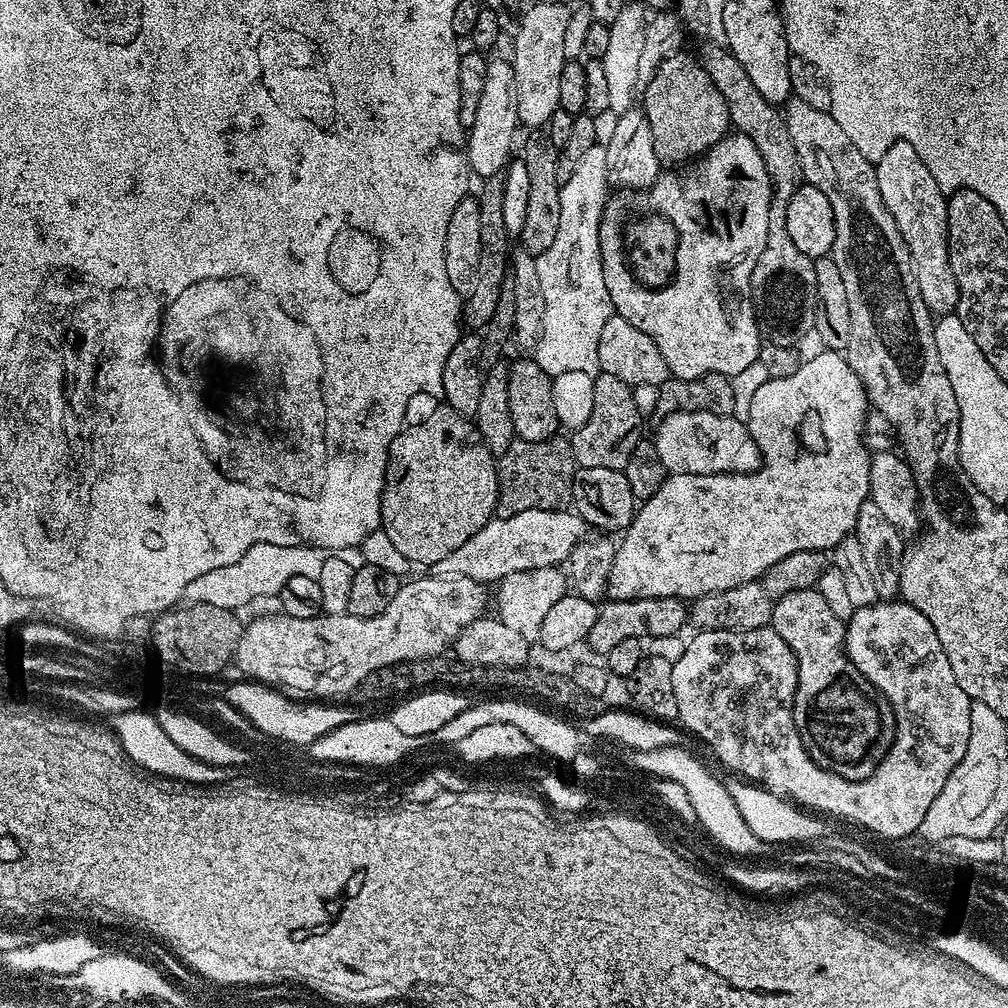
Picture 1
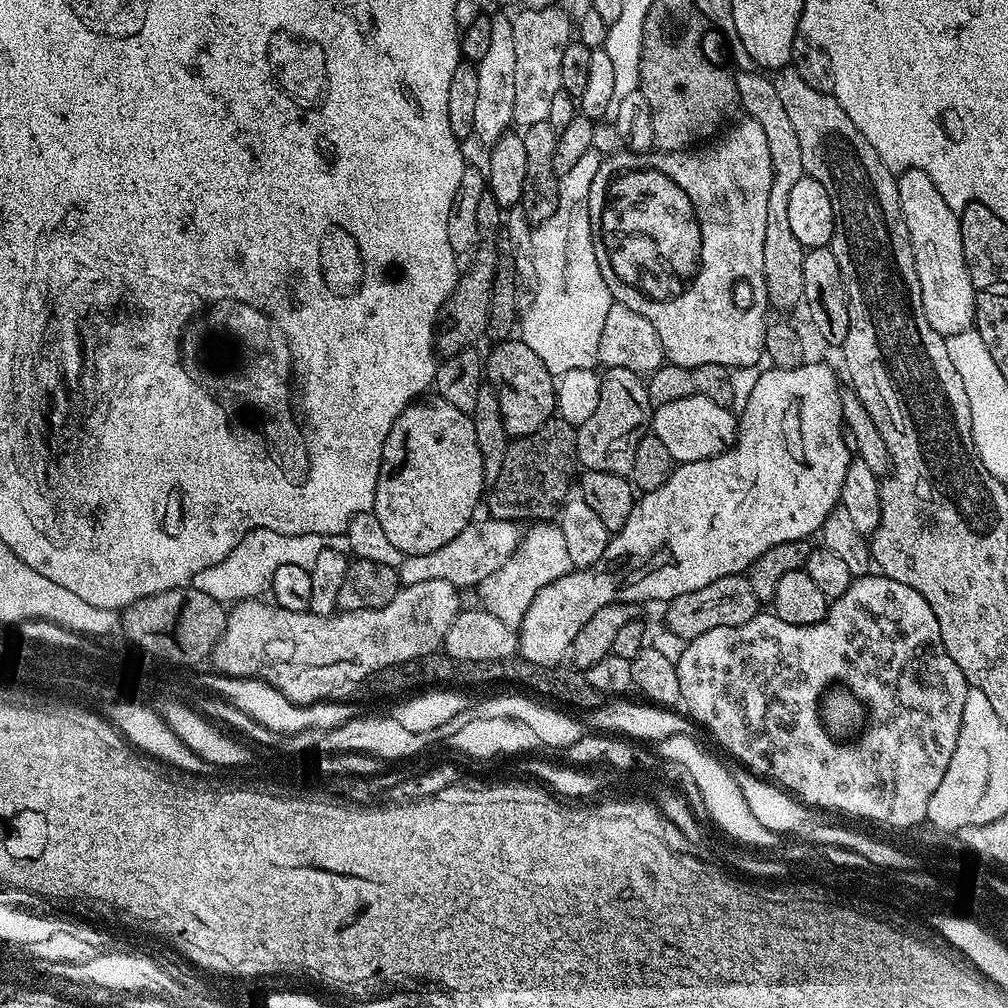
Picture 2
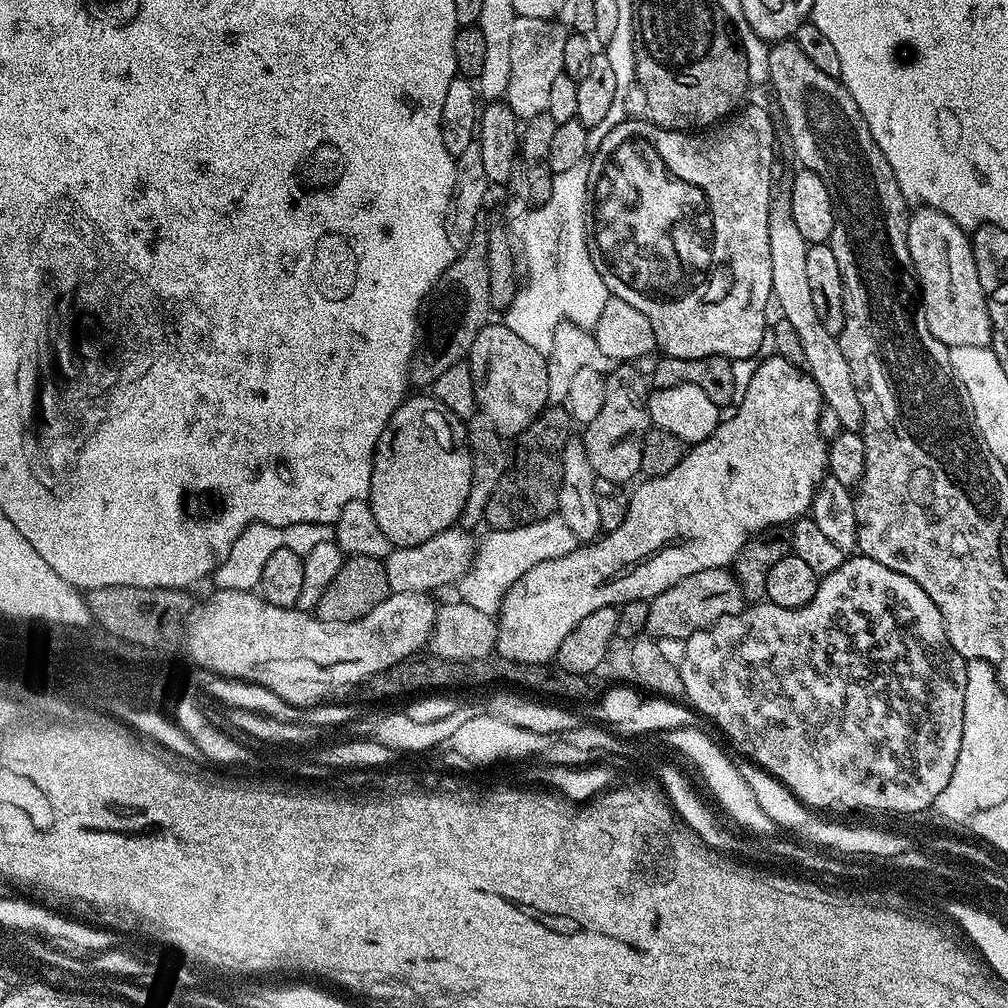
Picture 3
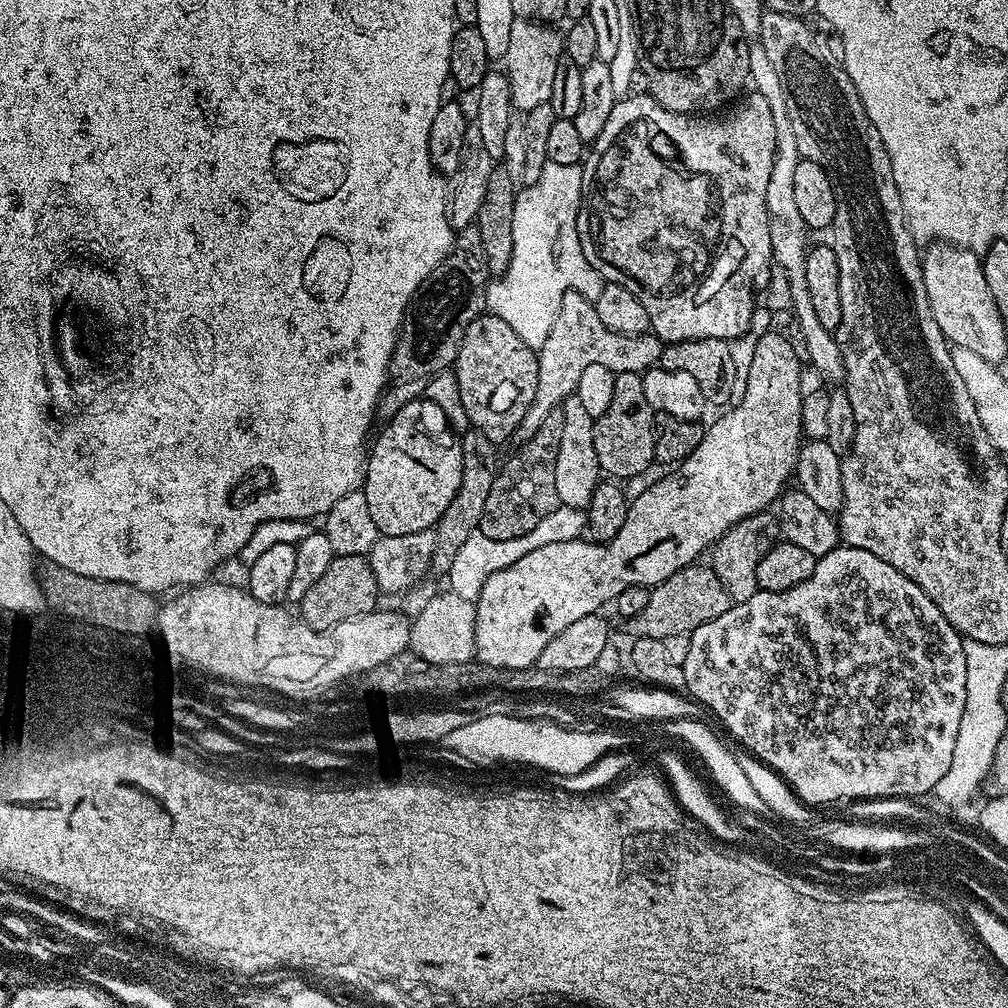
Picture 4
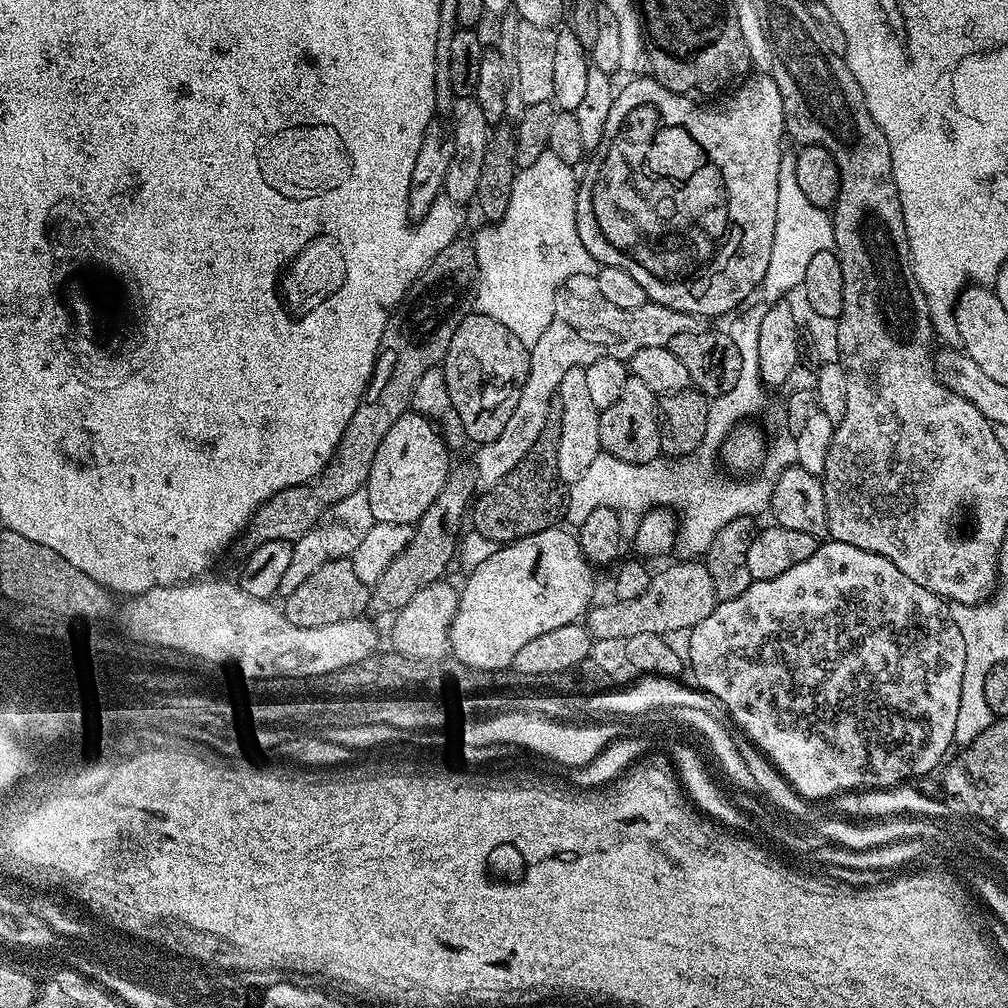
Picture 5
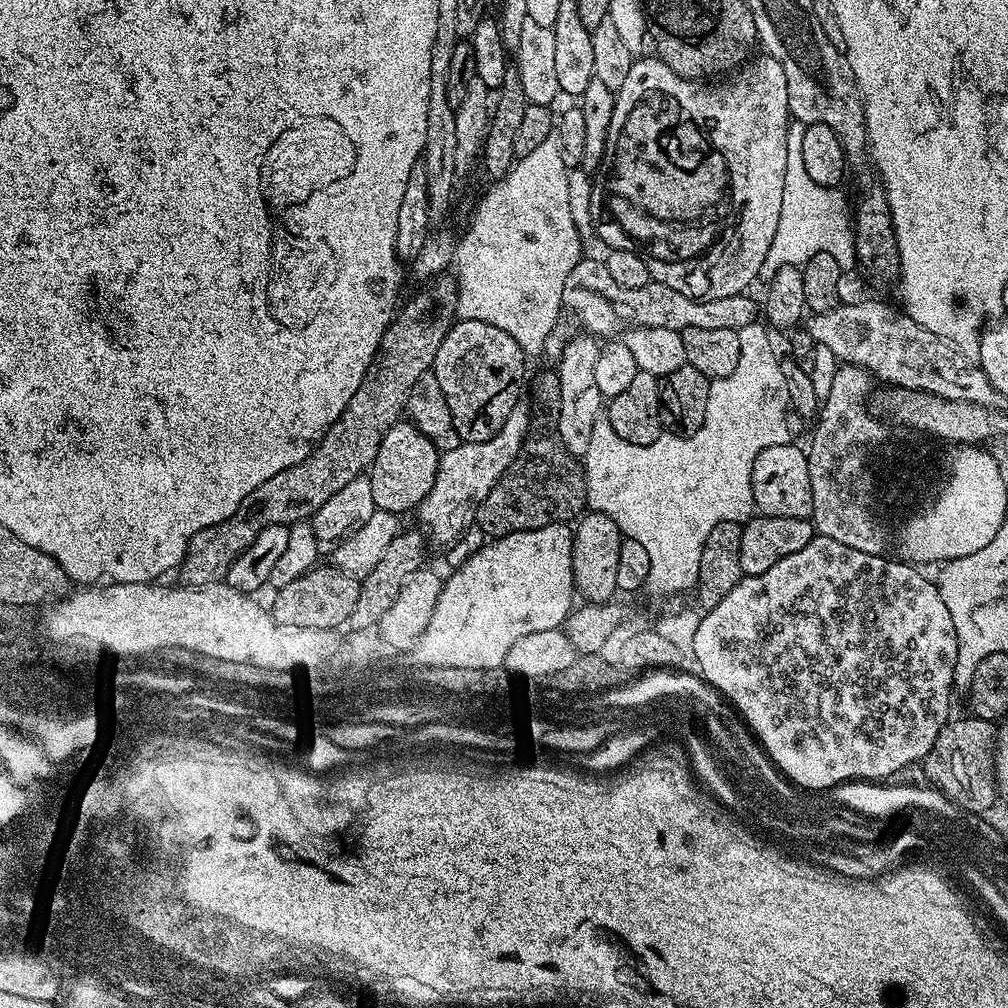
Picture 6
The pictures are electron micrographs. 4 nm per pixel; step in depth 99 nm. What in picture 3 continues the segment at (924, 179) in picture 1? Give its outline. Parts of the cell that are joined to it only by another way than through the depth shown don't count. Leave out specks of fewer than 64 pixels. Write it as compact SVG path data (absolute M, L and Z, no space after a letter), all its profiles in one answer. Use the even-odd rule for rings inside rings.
M920 206L908 217L908 245L916 279L920 281L920 303L930 334L952 350L987 349L992 342L992 323L982 282L978 282L978 266L974 266L969 233L946 214Z

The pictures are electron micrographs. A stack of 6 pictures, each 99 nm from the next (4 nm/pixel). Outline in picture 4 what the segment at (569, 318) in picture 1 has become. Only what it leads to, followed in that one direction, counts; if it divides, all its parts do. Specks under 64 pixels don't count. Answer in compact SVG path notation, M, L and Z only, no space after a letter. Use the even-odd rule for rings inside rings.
M547 163L538 179L527 185L528 192L536 196L541 192L544 197L535 200L527 196L524 190L517 191L516 205L514 206L514 254L510 254L510 266L503 276L493 279L488 285L488 299L486 308L491 315L502 318L526 346L539 350L550 334L550 326L554 326L554 318L558 314L558 306L568 292L580 292L590 301L595 302L598 294L604 288L605 281L586 262L586 254L582 254L582 246L578 238L578 214L580 213L580 195L582 194L583 167L558 166Z

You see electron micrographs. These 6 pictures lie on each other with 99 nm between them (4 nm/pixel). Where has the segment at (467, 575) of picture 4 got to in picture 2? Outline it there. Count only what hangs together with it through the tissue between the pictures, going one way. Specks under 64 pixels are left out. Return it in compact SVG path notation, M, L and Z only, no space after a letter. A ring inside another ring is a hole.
M536 522L532 528L520 537L520 544L516 547L516 553L508 559L506 566L500 570L494 570L490 578L486 578L478 586L480 592L479 603L485 612L494 614L494 618L506 622L506 626L519 629L526 610L530 610L530 602L550 582L562 578L573 571L570 562L570 554L566 554L566 538L562 538L562 530L552 522Z

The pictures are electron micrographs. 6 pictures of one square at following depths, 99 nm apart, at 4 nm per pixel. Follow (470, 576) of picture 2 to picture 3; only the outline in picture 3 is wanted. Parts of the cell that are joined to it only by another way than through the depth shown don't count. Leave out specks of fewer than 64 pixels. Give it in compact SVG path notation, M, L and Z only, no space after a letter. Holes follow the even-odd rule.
M459 526L442 530L442 534L434 534L426 542L418 542L418 546L393 548L384 557L384 569L389 593L414 594L415 592L435 593L435 588L444 588L447 584L455 585L468 573L478 547L472 541L473 533Z

